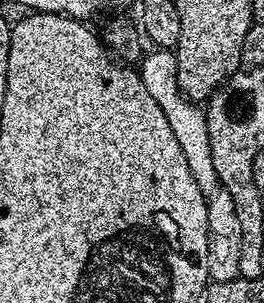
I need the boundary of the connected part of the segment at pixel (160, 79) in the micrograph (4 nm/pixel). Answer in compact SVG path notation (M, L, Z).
M155 48L147 57L142 57L143 65L138 65L137 71L141 82L145 82L145 90L153 94L157 106L165 113L177 143L181 145L181 154L185 154L185 162L189 162L189 174L197 182L197 186L205 194L212 192L219 184L217 170L213 170L213 150L209 150L209 130L207 129L206 111L196 101L188 100L177 86L177 62L174 51L166 48Z

